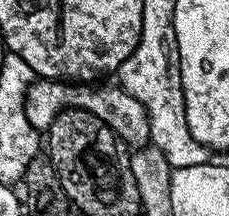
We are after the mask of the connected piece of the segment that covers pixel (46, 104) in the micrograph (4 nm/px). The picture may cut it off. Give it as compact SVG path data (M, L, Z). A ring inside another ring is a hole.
M37 78L28 86L24 108L26 121L30 121L30 125L37 133L47 132L48 126L54 121L54 117L58 117L58 113L73 110L89 111L107 127L113 127L129 148L139 149L151 140L150 121L146 109L120 85L92 88L92 85L77 85L72 81Z

